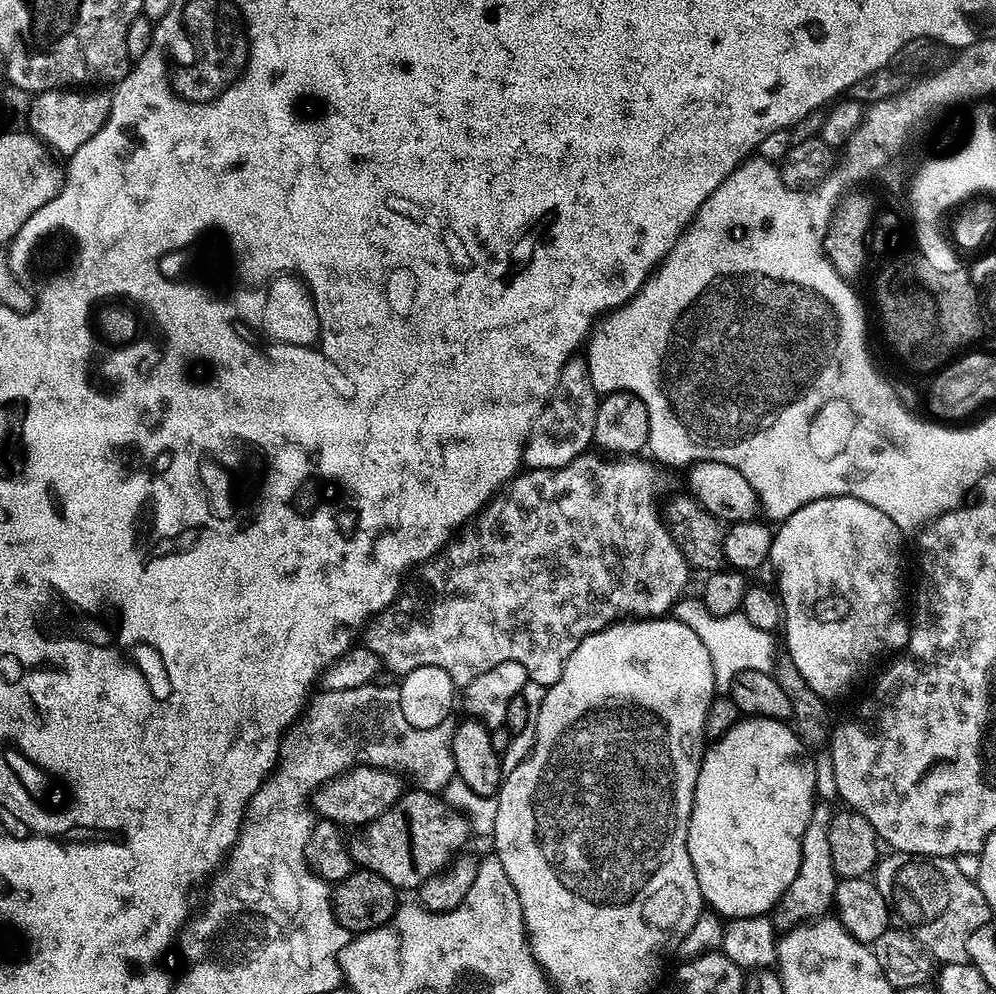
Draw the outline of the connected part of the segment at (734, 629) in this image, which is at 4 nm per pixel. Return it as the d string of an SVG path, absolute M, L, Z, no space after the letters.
M688 599L677 600L670 616L671 619L682 622L682 626L690 626L690 630L694 630L694 634L698 634L698 638L702 638L702 646L706 646L706 651L710 654L710 662L714 668L714 682L716 683L717 693L727 693L732 679L739 671L760 670L769 673L773 671L773 633L758 630L758 626L746 622L746 618L739 612L729 616L715 616L710 614L710 610L706 610L703 599Z

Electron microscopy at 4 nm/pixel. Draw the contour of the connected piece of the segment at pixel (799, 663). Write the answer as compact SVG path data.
M831 496L810 502L802 506L794 514L790 514L775 529L772 538L772 554L770 557L771 567L776 567L776 572L780 575L780 588L778 595L781 604L784 606L784 618L782 621L782 633L784 640L788 643L786 656L792 660L797 667L798 673L804 680L811 683L812 690L824 702L836 700L839 696L848 696L852 692L855 684L860 684L868 676L868 671L879 662L883 656L891 657L893 654L900 654L908 647L908 634L910 631L910 616L904 613L904 540L900 528L882 514L875 506L870 506L870 502L862 502L853 496Z

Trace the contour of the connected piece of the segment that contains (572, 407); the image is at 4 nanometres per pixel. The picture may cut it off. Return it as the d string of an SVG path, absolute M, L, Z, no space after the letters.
M573 355L560 371L560 380L556 383L551 400L537 412L536 420L528 430L523 463L529 469L561 468L589 451L593 443L597 403L598 393L594 390L594 382L590 382L588 361L583 355Z

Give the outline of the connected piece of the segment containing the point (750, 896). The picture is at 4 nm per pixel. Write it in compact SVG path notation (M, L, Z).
M764 716L737 720L734 726L705 747L692 799L688 849L705 905L719 917L771 913L782 894L786 894L786 886L794 882L794 874L798 874L800 865L802 834L806 834L817 799L816 762L806 753L802 750L801 740L785 721Z

